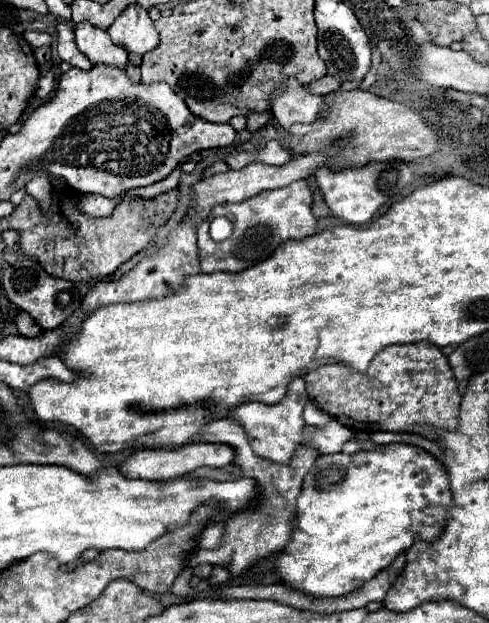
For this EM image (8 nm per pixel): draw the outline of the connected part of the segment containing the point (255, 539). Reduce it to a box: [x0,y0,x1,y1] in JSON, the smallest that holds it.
[189,418,319,576]

